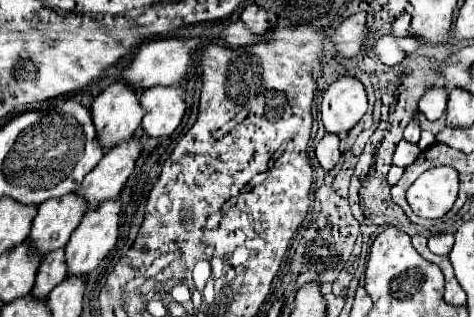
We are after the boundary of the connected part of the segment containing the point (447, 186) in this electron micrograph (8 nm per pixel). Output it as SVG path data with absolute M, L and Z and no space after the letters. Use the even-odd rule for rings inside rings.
M434 167L424 171L408 189L406 201L418 217L444 217L458 197L458 173L450 167Z

